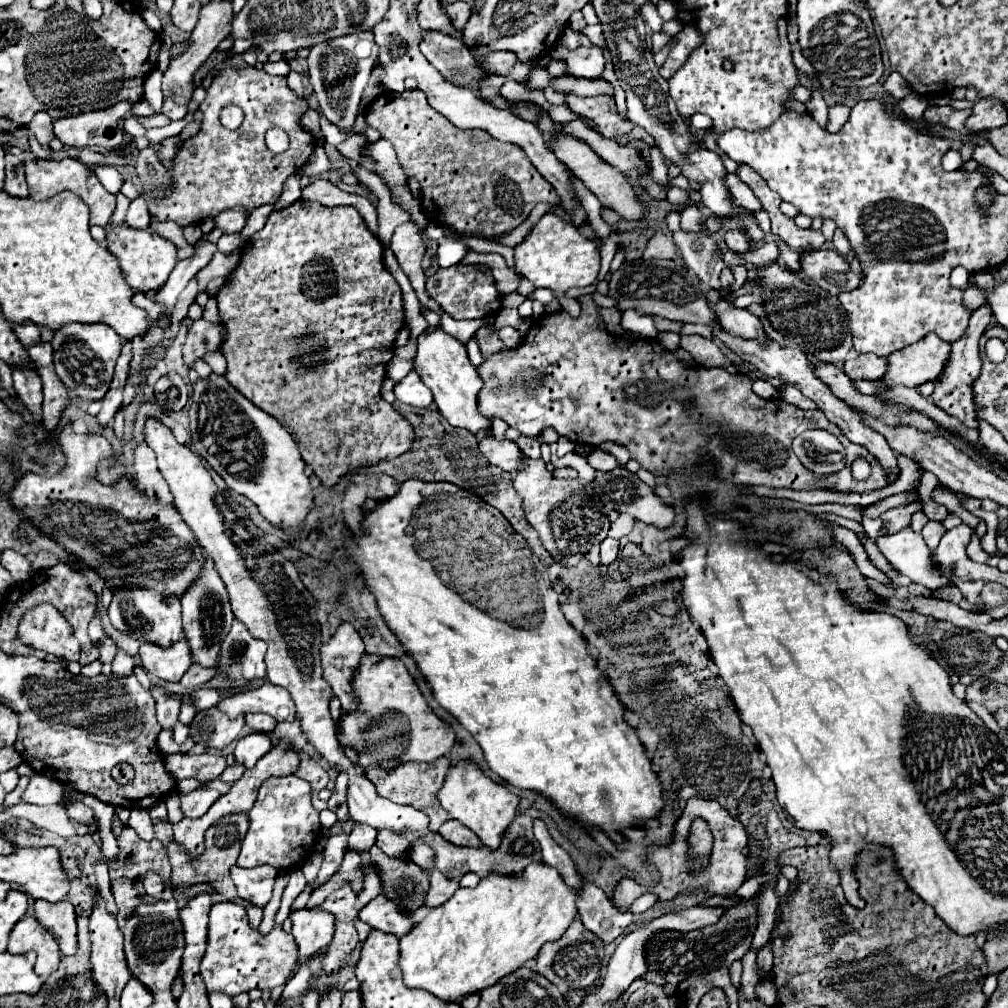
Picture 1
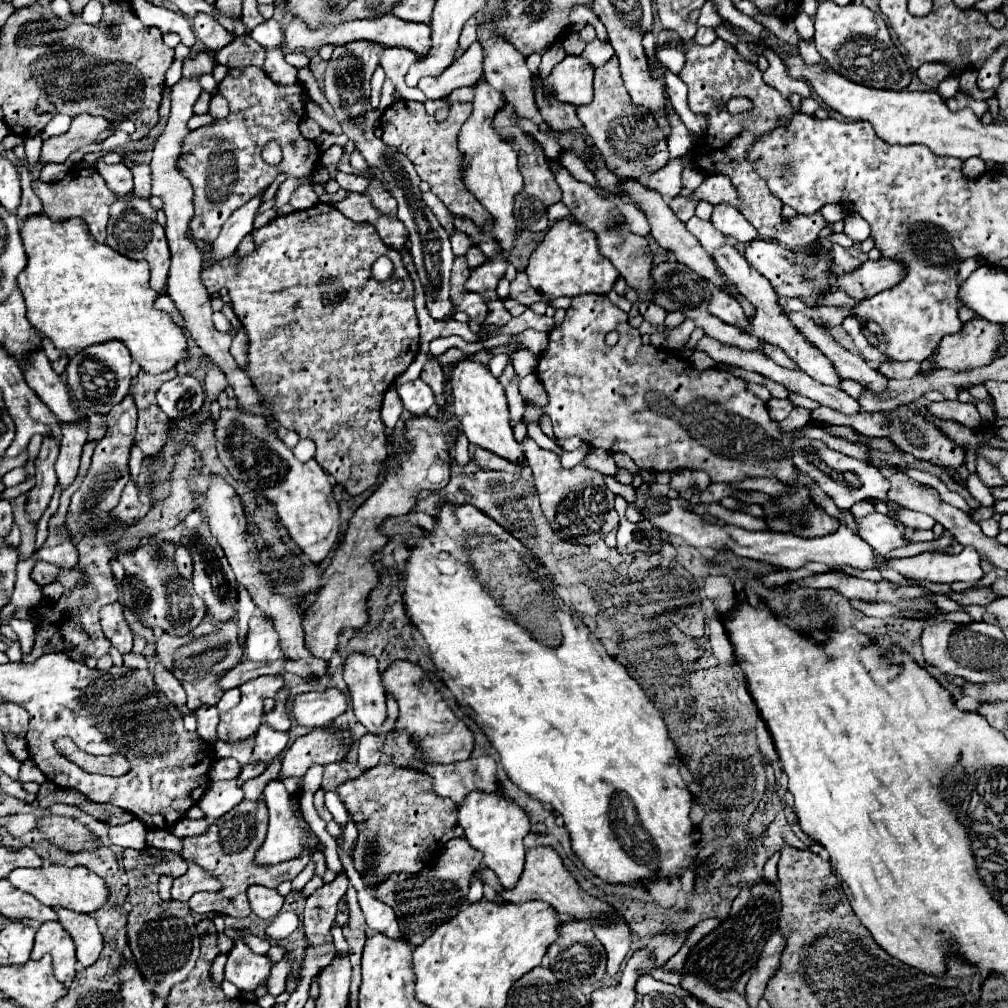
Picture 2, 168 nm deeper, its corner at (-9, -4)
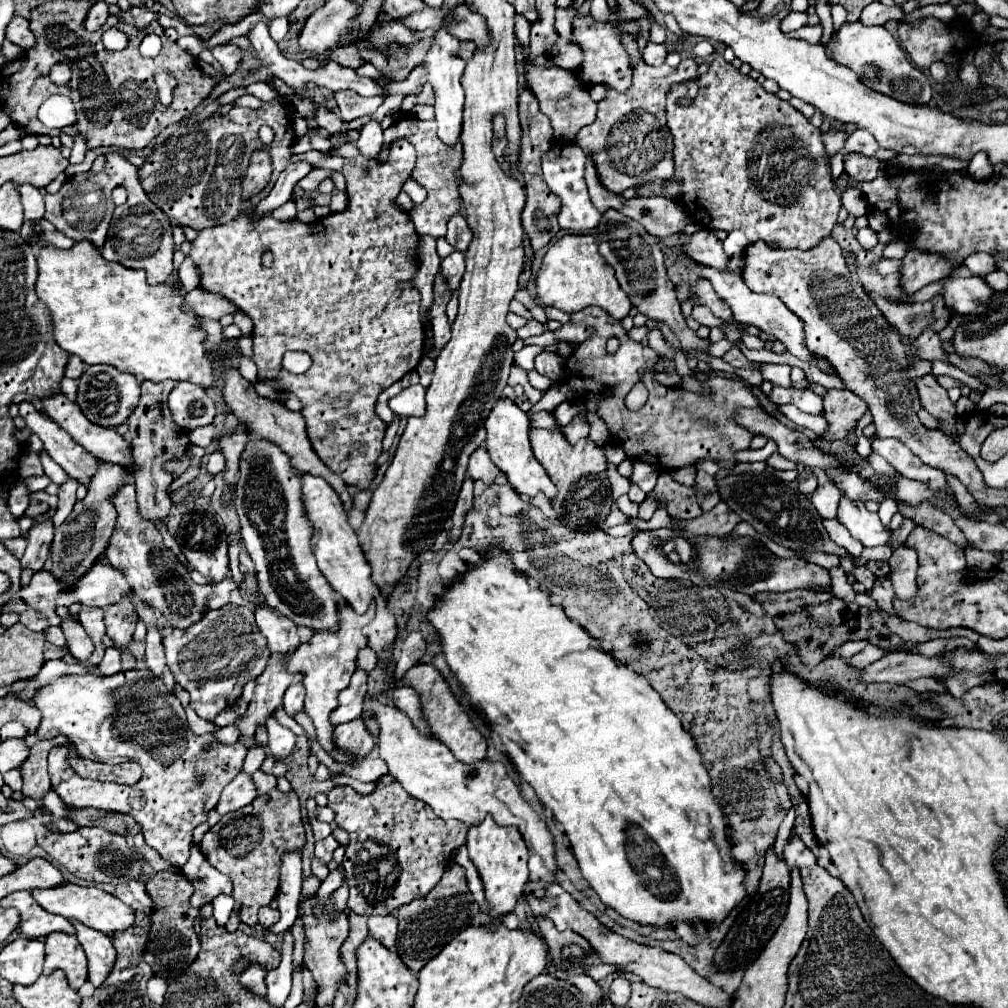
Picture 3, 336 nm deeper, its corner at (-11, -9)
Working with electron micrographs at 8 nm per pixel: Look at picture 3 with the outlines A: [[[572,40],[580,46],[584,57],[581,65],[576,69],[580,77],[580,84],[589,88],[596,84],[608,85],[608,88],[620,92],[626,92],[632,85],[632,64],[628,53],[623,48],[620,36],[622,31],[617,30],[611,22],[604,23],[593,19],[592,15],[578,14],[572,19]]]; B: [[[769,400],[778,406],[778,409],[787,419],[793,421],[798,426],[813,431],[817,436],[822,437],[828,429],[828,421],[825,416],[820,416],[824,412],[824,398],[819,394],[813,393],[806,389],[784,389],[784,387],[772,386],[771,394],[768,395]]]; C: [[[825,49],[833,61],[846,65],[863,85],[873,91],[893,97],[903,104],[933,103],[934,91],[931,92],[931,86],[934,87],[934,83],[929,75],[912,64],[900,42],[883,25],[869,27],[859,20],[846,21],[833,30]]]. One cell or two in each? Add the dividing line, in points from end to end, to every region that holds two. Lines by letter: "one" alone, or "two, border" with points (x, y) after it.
A: one
B: two, border (778, 406), (784, 403), (794, 404), (804, 412), (819, 415)
C: one

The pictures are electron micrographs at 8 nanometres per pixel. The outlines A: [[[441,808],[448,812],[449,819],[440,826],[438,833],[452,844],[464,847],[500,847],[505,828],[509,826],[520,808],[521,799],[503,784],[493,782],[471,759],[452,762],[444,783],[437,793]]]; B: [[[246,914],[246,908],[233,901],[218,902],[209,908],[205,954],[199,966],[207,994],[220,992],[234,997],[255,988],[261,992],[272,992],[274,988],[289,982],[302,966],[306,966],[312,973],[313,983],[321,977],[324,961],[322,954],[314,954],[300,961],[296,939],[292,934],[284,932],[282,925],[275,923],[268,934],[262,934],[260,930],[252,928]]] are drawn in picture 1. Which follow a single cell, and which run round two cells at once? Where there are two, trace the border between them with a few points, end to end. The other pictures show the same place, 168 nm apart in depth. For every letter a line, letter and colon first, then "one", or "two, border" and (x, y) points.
A: two, border (449, 819), (457, 819), (469, 827), (478, 836), (482, 844)
B: one

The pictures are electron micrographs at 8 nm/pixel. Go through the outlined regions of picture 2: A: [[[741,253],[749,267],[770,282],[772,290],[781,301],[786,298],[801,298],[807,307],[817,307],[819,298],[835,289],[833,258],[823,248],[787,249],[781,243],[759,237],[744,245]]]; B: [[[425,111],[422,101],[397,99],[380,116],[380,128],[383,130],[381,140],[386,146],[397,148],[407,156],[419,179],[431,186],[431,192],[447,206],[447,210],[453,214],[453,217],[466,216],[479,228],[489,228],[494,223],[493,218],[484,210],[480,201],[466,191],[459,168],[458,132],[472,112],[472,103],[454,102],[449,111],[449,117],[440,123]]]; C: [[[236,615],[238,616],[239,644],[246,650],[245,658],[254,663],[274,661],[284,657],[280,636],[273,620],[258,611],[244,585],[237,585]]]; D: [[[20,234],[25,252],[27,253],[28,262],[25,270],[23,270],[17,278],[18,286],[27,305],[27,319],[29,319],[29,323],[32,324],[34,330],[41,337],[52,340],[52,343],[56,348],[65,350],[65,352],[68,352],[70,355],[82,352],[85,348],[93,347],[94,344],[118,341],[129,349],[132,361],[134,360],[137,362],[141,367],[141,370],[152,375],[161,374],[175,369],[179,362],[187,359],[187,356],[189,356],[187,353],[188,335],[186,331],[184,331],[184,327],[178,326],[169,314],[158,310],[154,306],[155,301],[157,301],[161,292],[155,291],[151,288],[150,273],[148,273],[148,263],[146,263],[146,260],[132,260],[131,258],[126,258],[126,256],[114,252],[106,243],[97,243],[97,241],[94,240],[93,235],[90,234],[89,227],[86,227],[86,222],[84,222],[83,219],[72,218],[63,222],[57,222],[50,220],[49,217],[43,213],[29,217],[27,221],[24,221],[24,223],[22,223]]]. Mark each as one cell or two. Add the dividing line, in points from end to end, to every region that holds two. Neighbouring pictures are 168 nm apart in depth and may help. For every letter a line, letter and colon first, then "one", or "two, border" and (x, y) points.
A: one
B: one
C: two, border (257, 610), (248, 620), (244, 646)
D: one

